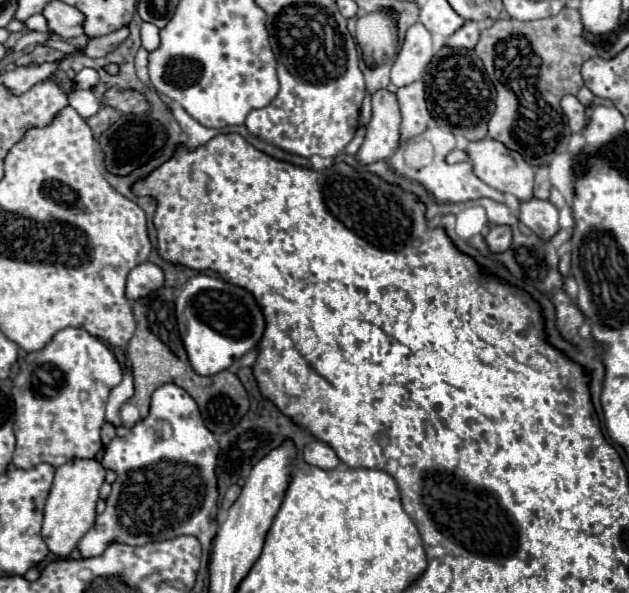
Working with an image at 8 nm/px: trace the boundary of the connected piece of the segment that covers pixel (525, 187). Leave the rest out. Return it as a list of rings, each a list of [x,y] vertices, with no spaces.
[[[483,138],[477,142],[469,142],[465,148],[471,164],[473,164],[473,172],[491,188],[503,192],[503,194],[513,194],[517,200],[531,200],[533,198],[533,178],[535,178],[535,170],[517,154],[507,150],[501,142],[493,140],[493,138]]]

